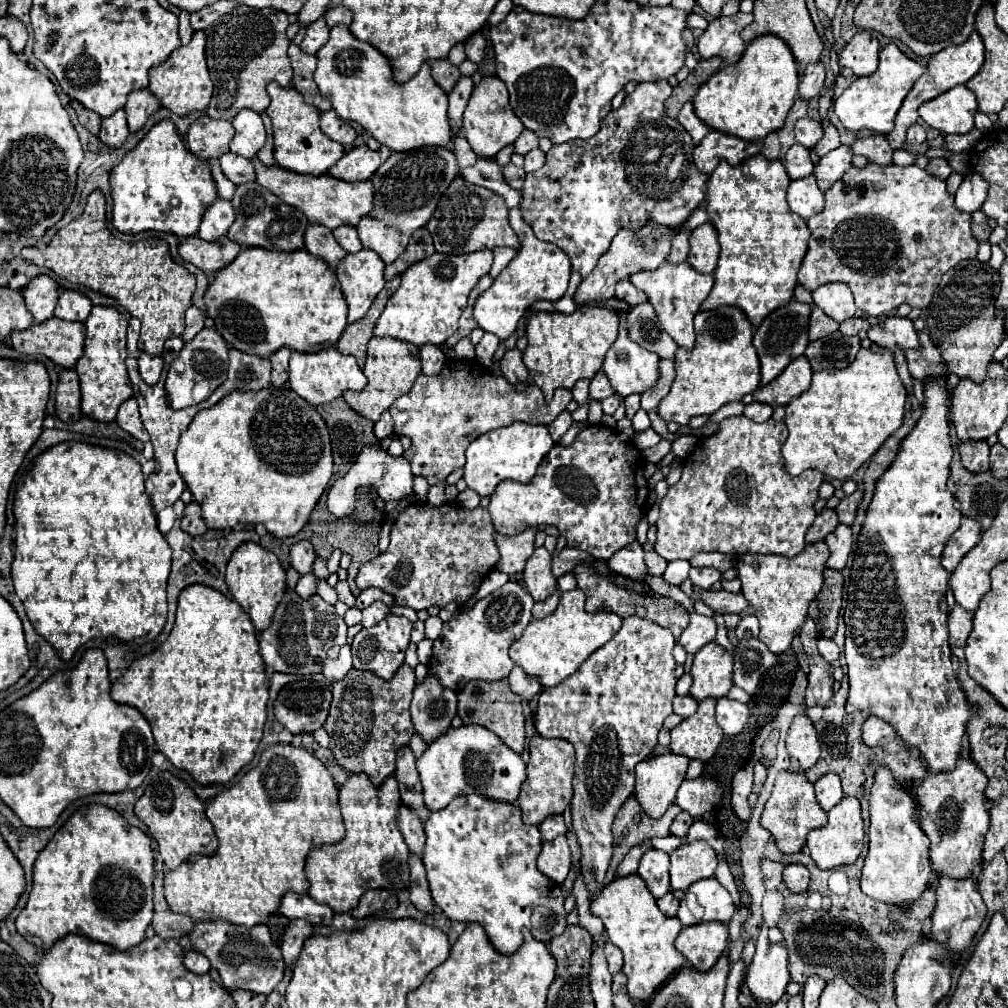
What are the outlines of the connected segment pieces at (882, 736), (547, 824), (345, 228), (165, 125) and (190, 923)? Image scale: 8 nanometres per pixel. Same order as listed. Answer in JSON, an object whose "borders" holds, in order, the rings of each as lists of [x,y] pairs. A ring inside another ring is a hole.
{"borders":[[[[871,715],[863,723],[861,737],[863,737],[863,743],[867,747],[879,747],[879,745],[885,745],[885,743],[893,741],[895,739],[895,731],[891,731],[891,727],[883,719]]],[[[551,815],[547,817],[541,825],[539,825],[539,833],[541,833],[541,839],[543,841],[551,841],[555,839],[557,835],[565,835],[565,821],[563,821],[563,815]]],[[[341,225],[339,229],[333,231],[337,243],[347,251],[347,253],[357,253],[361,251],[361,241],[357,237],[357,229],[351,229],[351,225]]],[[[165,119],[157,123],[145,135],[145,139],[111,171],[111,195],[111,223],[117,231],[165,231],[177,237],[193,237],[199,231],[203,213],[217,199],[217,187],[209,163],[201,163],[191,151],[187,151],[173,121]],[[173,199],[179,201],[177,207],[171,205]]],[[[163,873],[155,875],[153,889],[155,889],[155,897],[153,897],[155,915],[153,915],[151,927],[155,929],[155,933],[165,941],[167,939],[181,939],[183,935],[189,935],[191,929],[195,927],[195,921],[191,917],[171,913],[165,897],[163,897]]]]}

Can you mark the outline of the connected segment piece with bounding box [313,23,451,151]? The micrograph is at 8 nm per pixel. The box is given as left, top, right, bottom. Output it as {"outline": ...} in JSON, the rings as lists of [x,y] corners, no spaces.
{"outline":[[[339,23],[331,29],[329,41],[317,53],[317,69],[313,77],[321,95],[331,101],[333,111],[339,119],[361,125],[367,133],[371,133],[381,145],[387,145],[391,151],[409,151],[423,145],[451,143],[451,127],[447,121],[447,95],[439,91],[439,85],[435,85],[435,81],[431,81],[429,63],[423,63],[417,75],[407,83],[395,83],[389,71],[389,61],[373,45],[355,39],[347,25]]]}

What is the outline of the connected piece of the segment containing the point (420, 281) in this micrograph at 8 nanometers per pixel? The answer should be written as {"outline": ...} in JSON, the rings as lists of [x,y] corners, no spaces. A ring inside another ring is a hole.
{"outline":[[[489,249],[467,255],[441,255],[433,253],[421,263],[411,265],[401,275],[401,287],[387,301],[385,313],[379,317],[375,337],[393,337],[417,347],[427,343],[443,345],[455,331],[457,321],[467,307],[467,297],[477,281],[489,273],[493,265],[493,253]]]}

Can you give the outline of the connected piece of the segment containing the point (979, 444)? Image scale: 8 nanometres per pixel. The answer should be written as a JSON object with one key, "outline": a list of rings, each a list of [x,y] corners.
{"outline":[[[973,441],[959,445],[961,463],[971,473],[989,471],[989,445],[987,441]]]}

